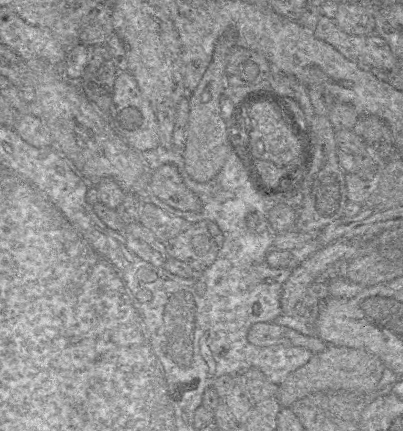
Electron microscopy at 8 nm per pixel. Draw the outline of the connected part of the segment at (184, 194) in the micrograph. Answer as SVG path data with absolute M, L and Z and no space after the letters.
M165 164L148 176L148 193L182 211L201 212L199 197L184 183L175 165Z

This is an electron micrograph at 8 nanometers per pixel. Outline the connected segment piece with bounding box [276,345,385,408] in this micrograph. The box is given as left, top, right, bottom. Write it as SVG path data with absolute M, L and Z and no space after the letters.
M328 345L327 349L315 353L309 362L289 374L278 386L276 397L282 408L290 408L298 400L316 392L346 390L366 394L376 388L384 368L384 363L370 352Z

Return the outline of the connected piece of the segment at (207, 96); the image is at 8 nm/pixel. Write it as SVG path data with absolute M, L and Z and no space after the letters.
M235 28L228 29L219 37L211 63L198 86L189 95L189 119L182 157L185 171L191 179L199 183L206 183L215 178L233 149L229 141L228 123L221 116L220 98L228 86L225 70L228 57L236 43Z

